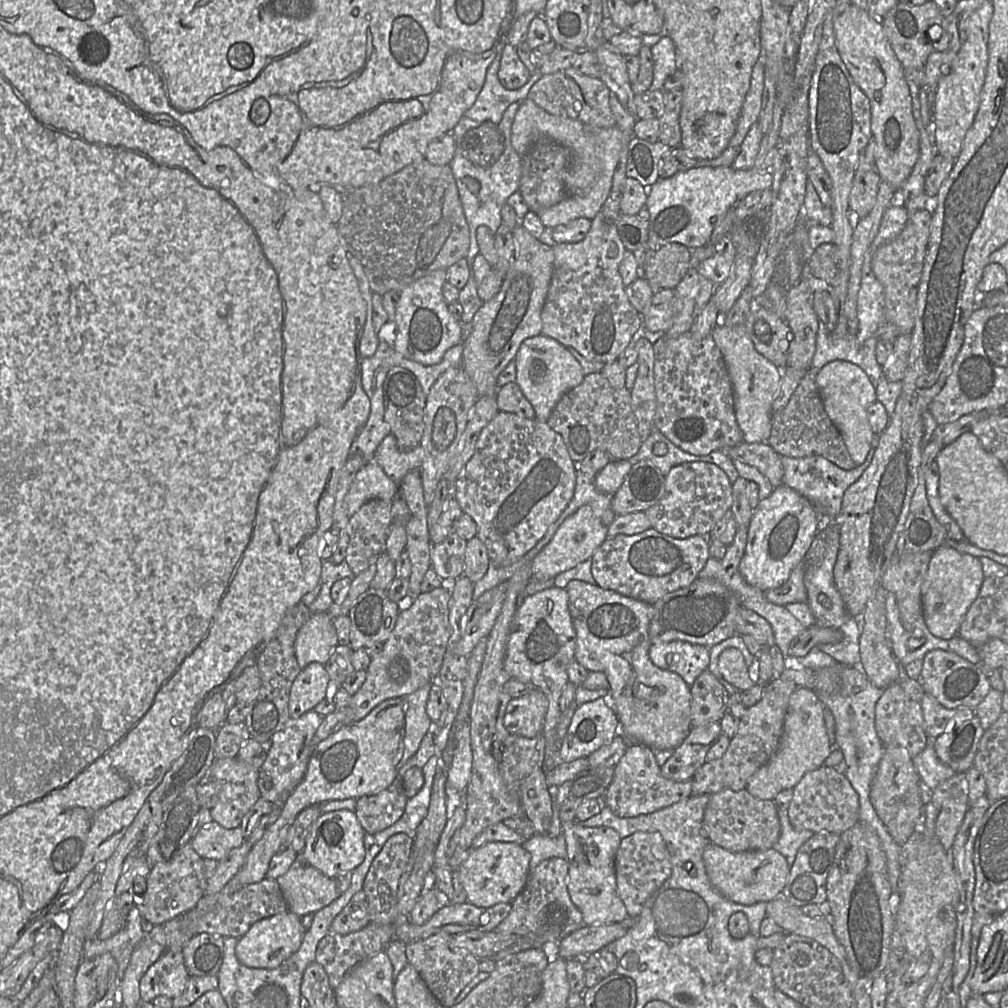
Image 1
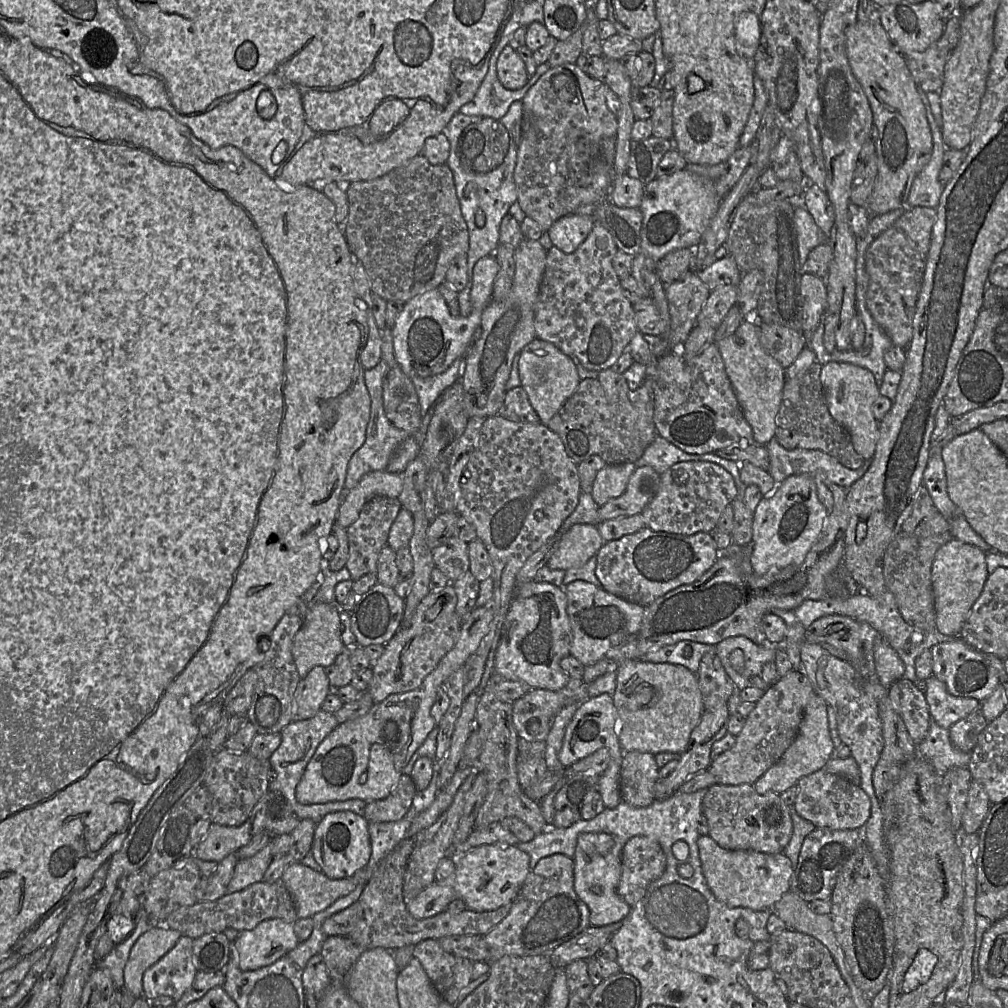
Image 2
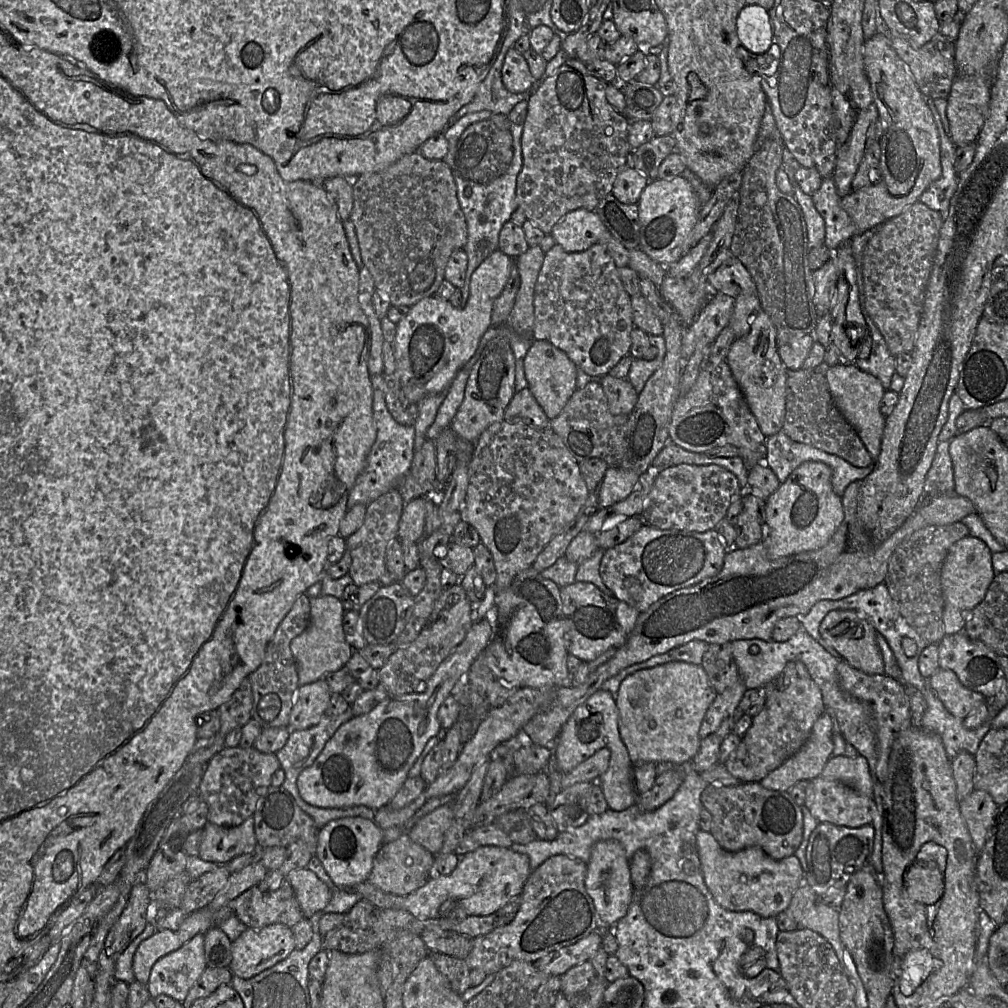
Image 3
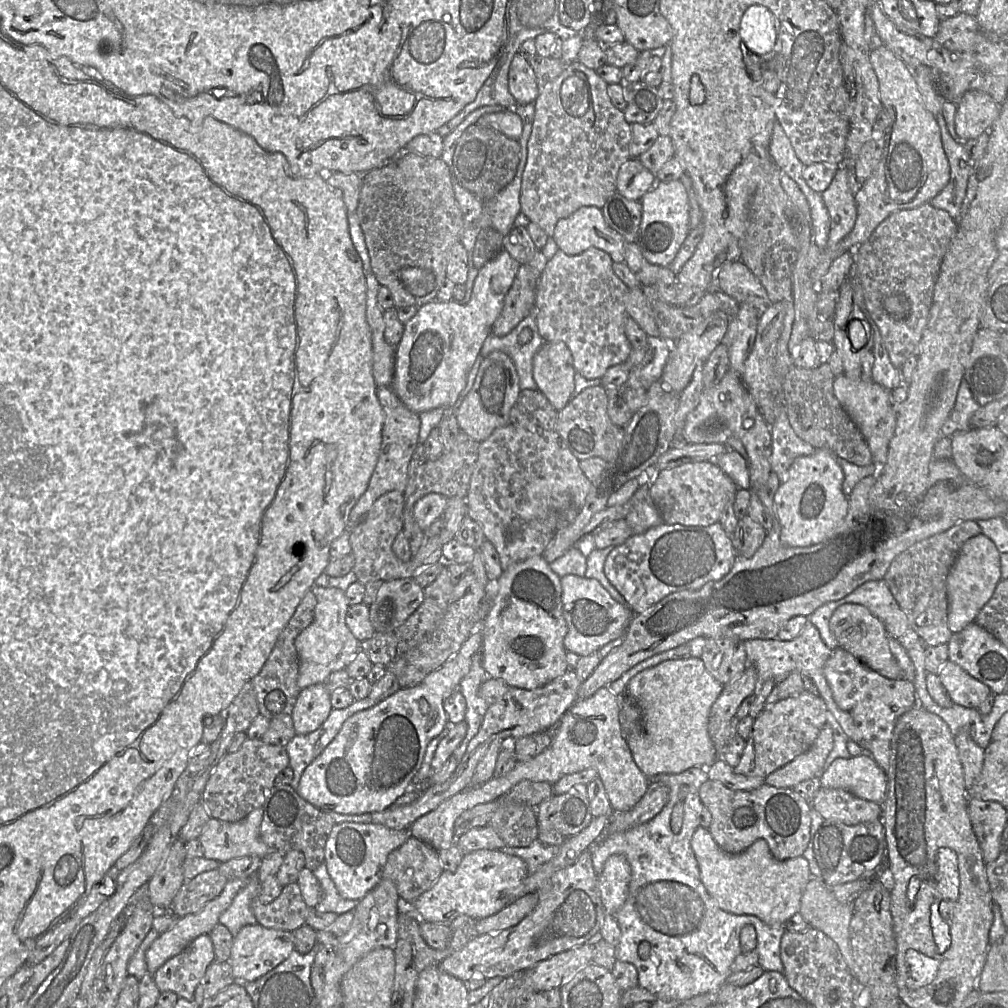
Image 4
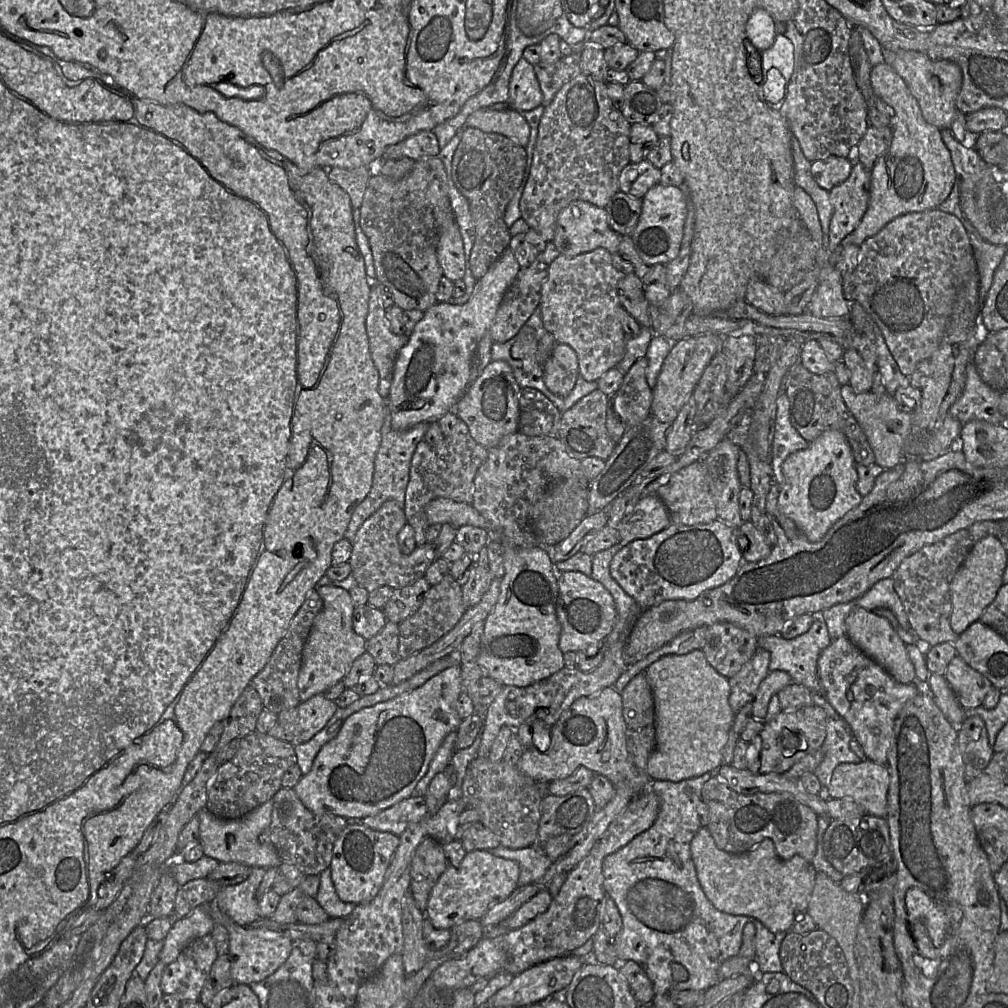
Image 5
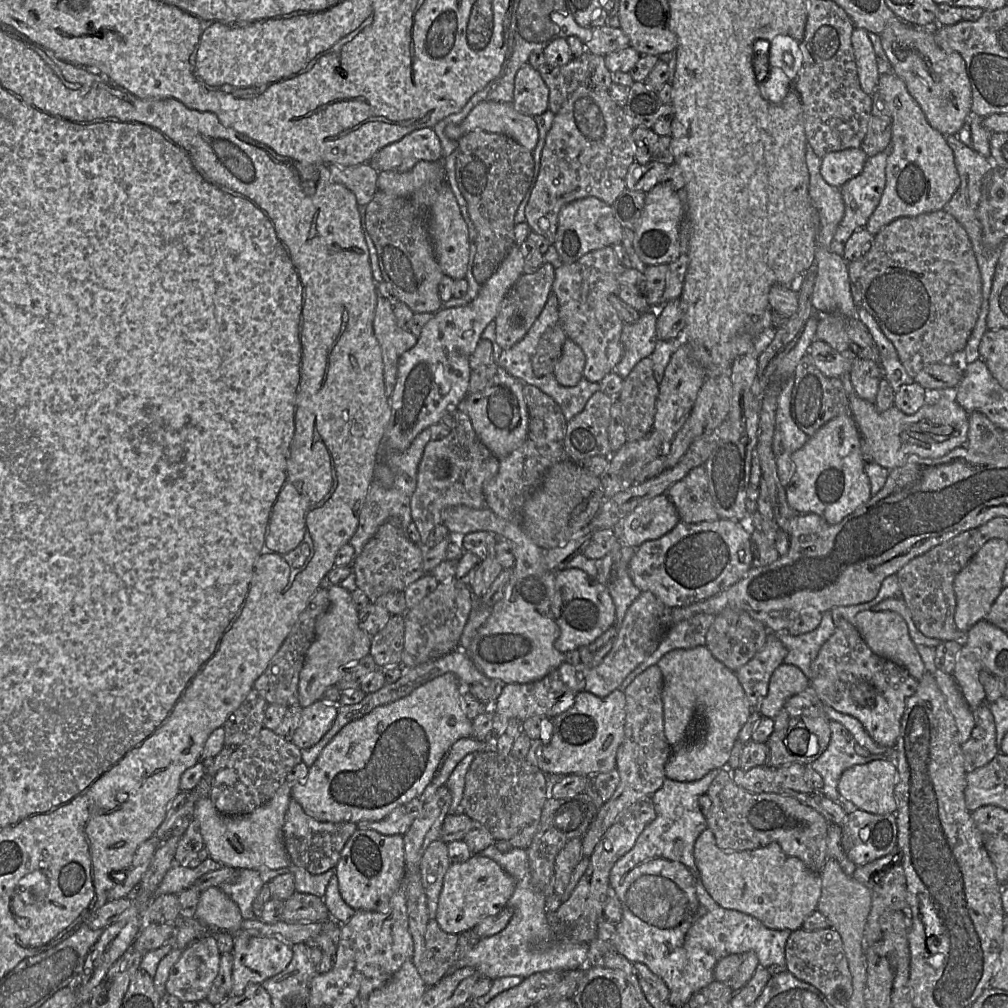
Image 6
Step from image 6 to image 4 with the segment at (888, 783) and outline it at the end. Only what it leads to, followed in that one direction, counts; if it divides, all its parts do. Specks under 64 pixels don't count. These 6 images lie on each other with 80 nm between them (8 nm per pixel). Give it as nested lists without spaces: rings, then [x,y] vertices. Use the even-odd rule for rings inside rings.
[[[868,754],[837,758],[823,771],[821,786],[843,789],[867,801],[882,805],[887,790],[887,773]]]

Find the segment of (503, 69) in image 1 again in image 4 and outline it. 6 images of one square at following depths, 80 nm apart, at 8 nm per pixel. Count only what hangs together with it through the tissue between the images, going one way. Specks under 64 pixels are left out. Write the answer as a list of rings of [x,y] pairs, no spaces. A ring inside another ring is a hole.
[[[520,52],[515,54],[510,64],[508,88],[517,105],[532,103],[538,97],[539,87],[534,70]]]

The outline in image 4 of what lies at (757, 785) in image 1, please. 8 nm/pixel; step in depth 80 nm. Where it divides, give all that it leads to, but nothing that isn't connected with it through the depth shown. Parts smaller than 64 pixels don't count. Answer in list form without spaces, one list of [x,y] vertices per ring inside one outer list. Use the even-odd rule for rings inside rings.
[[[826,723],[814,744],[803,754],[765,778],[765,784],[776,788],[794,788],[798,783],[818,777],[834,746],[833,731]]]

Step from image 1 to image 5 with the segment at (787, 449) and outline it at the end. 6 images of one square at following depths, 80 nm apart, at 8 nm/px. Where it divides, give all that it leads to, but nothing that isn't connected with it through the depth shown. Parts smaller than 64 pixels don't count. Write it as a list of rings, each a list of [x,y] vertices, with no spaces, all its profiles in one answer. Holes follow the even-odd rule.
[[[801,363],[792,367],[784,393],[790,403],[790,420],[794,428],[809,443],[826,430],[838,430],[847,438],[856,463],[869,466],[875,462],[874,453],[860,425],[841,396],[841,384],[835,373],[815,374]]]

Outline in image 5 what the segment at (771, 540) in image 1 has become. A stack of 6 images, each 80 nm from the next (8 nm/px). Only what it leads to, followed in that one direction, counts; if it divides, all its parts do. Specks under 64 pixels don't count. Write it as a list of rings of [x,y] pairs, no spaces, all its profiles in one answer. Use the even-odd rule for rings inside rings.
[[[834,429],[824,431],[806,449],[785,460],[785,482],[780,486],[778,508],[810,542],[822,539],[840,518],[860,504],[863,496],[856,488],[858,474],[855,464],[847,438]]]

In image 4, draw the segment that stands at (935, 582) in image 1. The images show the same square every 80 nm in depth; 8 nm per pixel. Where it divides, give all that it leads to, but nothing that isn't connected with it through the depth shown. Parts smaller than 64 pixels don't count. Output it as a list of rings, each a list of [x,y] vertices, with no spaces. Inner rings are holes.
[[[982,533],[968,539],[962,545],[946,582],[947,625],[953,634],[960,632],[965,626],[974,622],[981,608],[991,598],[1000,580],[1000,552],[994,542]]]

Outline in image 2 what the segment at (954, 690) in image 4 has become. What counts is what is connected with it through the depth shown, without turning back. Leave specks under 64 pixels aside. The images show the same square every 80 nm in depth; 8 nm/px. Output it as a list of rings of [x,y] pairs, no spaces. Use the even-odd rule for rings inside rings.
[[[933,675],[925,680],[924,694],[931,718],[946,729],[979,707],[975,698],[950,694],[945,683]]]

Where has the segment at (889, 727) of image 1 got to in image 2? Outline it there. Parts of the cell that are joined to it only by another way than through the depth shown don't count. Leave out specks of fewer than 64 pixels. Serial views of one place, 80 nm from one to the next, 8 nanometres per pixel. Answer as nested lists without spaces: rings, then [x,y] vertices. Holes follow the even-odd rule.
[[[901,678],[888,686],[892,707],[901,716],[915,745],[924,738],[930,722],[930,713],[923,690],[912,681]]]

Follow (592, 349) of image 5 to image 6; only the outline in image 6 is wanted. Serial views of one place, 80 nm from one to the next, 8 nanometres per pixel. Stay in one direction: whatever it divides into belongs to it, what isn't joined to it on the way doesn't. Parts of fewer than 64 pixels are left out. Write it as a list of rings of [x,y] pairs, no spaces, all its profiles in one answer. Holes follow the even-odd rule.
[[[604,247],[582,256],[573,263],[555,268],[552,294],[558,301],[559,321],[567,339],[583,350],[586,362],[583,378],[599,383],[613,372],[623,356],[621,342],[623,322],[609,298],[618,295],[619,279],[625,269],[618,261],[613,247]]]

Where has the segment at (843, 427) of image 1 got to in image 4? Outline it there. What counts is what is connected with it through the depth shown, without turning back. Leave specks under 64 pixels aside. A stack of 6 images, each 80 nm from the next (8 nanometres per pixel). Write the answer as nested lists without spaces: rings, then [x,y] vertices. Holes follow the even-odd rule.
[[[845,374],[834,378],[833,390],[836,398],[866,440],[873,463],[884,464],[887,460],[889,442],[894,435],[897,421],[896,410],[890,404],[890,390],[873,380],[853,380],[846,377]]]

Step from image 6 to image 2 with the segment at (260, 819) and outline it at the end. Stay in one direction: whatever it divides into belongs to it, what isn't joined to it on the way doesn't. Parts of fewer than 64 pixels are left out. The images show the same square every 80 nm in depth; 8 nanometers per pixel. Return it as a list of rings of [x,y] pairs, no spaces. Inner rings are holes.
[[[250,822],[240,826],[223,826],[211,823],[207,835],[194,848],[194,857],[220,862],[228,854],[237,852],[252,838]]]

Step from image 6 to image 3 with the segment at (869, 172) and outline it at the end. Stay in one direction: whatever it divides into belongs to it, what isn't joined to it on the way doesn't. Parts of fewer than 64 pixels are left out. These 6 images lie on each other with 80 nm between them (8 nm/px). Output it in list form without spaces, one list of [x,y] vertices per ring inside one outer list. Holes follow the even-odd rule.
[[[832,177],[823,179],[821,186],[817,191],[812,194],[812,200],[815,208],[821,214],[825,221],[825,245],[828,249],[834,250],[838,246],[848,243],[851,238],[856,235],[855,225],[848,215],[848,213],[842,208],[842,197],[837,193],[837,188]]]

